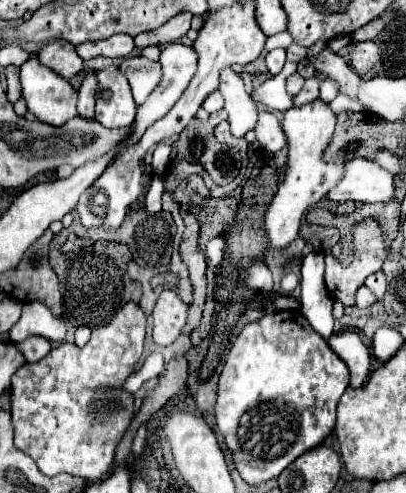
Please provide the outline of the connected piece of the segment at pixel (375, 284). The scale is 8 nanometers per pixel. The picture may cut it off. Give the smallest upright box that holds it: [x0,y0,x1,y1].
[364,271,386,303]

